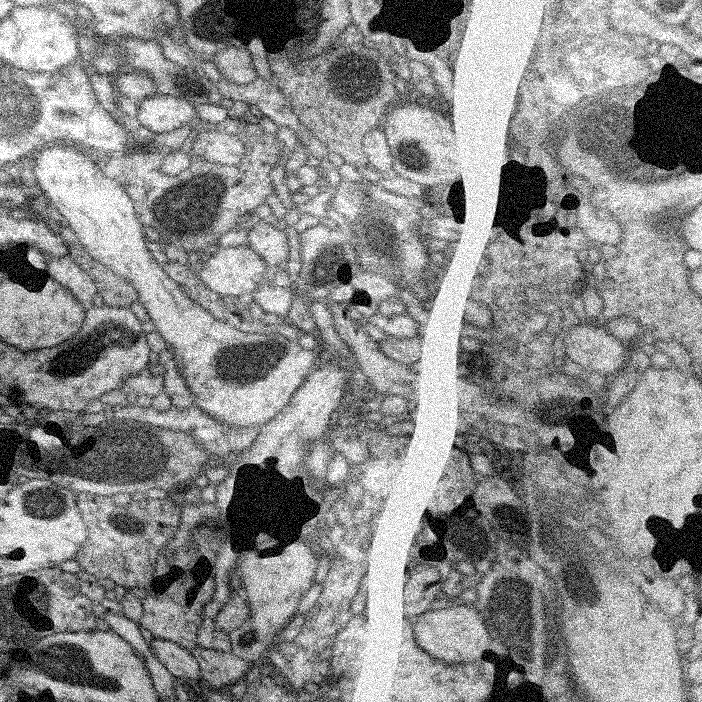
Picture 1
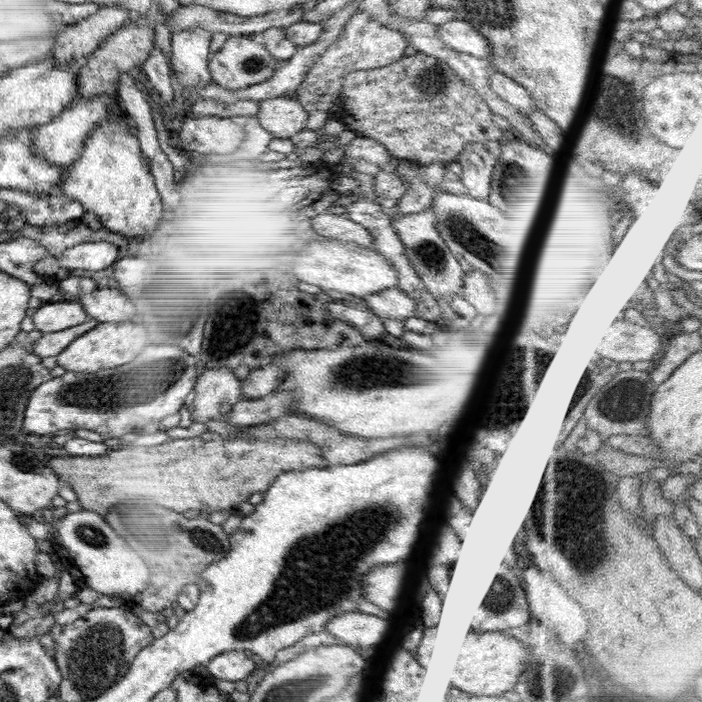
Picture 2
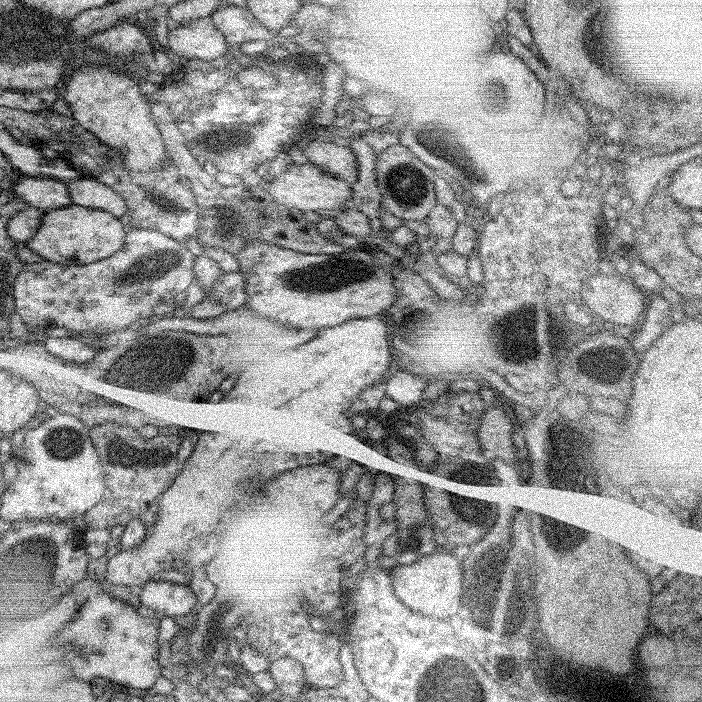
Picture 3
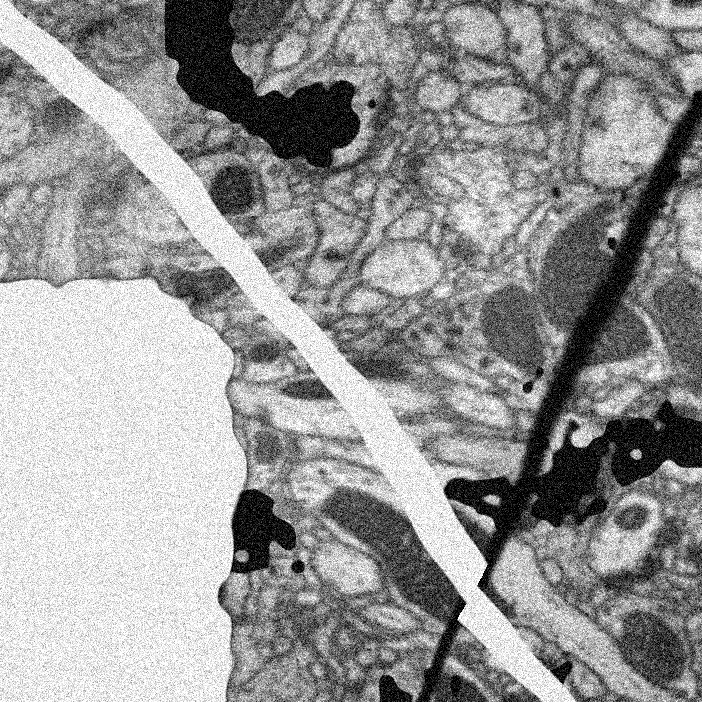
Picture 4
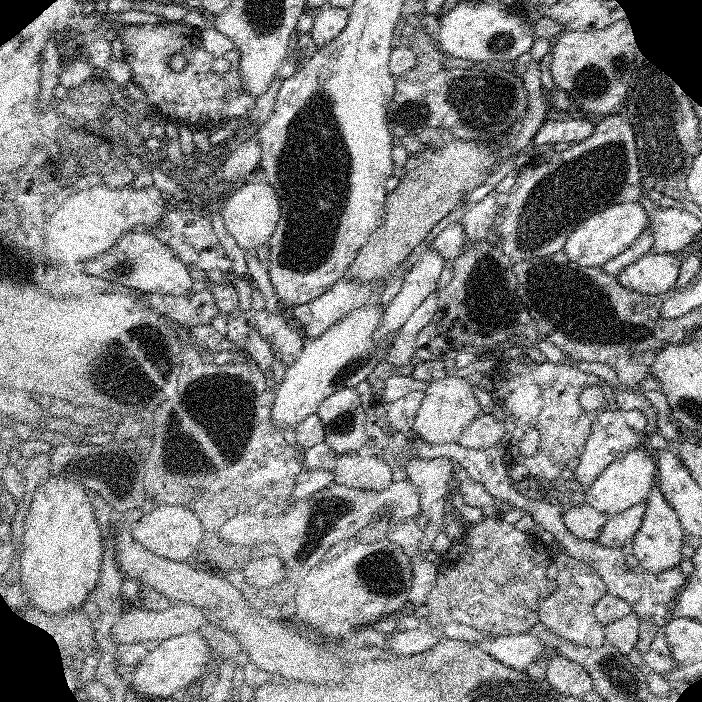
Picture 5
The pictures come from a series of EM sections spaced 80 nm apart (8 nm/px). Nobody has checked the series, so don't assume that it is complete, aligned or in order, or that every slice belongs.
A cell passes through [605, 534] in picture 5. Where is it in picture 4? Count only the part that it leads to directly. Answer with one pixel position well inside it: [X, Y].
[471, 70]

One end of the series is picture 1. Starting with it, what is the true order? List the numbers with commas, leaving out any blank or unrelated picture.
1, 3, 2, 4, 5

